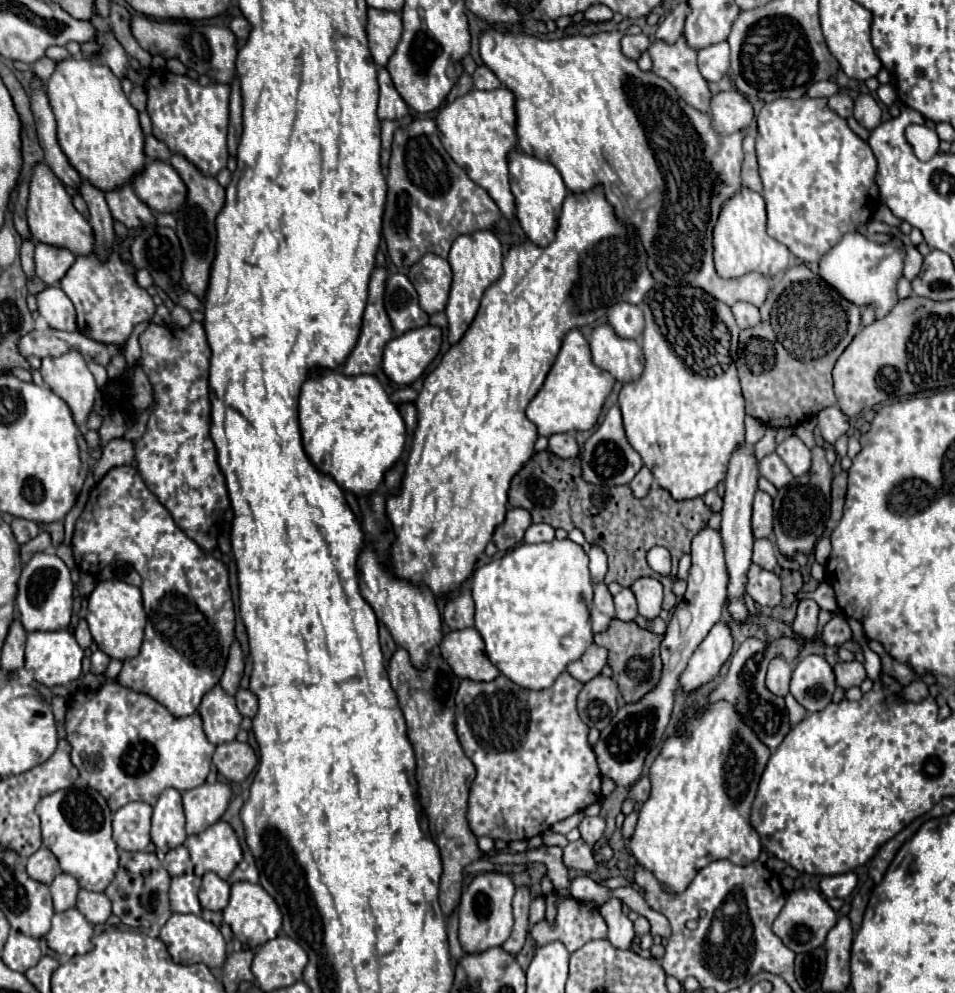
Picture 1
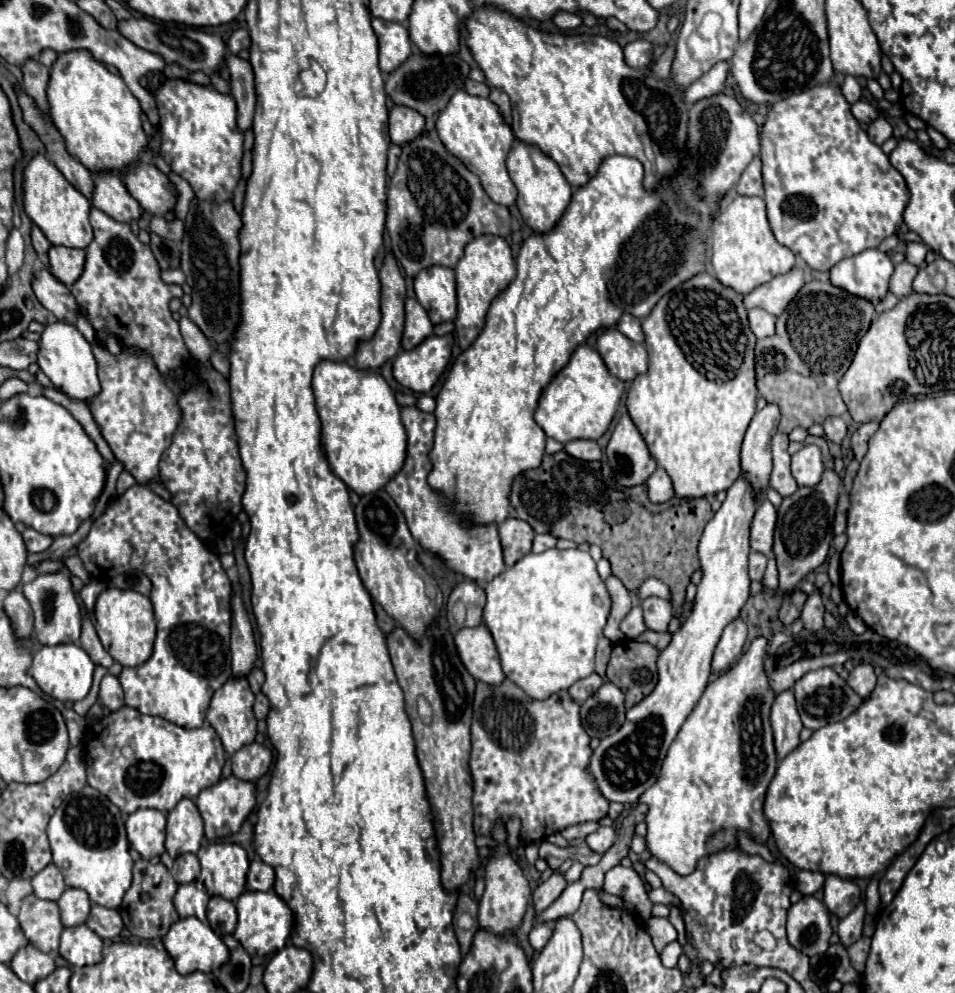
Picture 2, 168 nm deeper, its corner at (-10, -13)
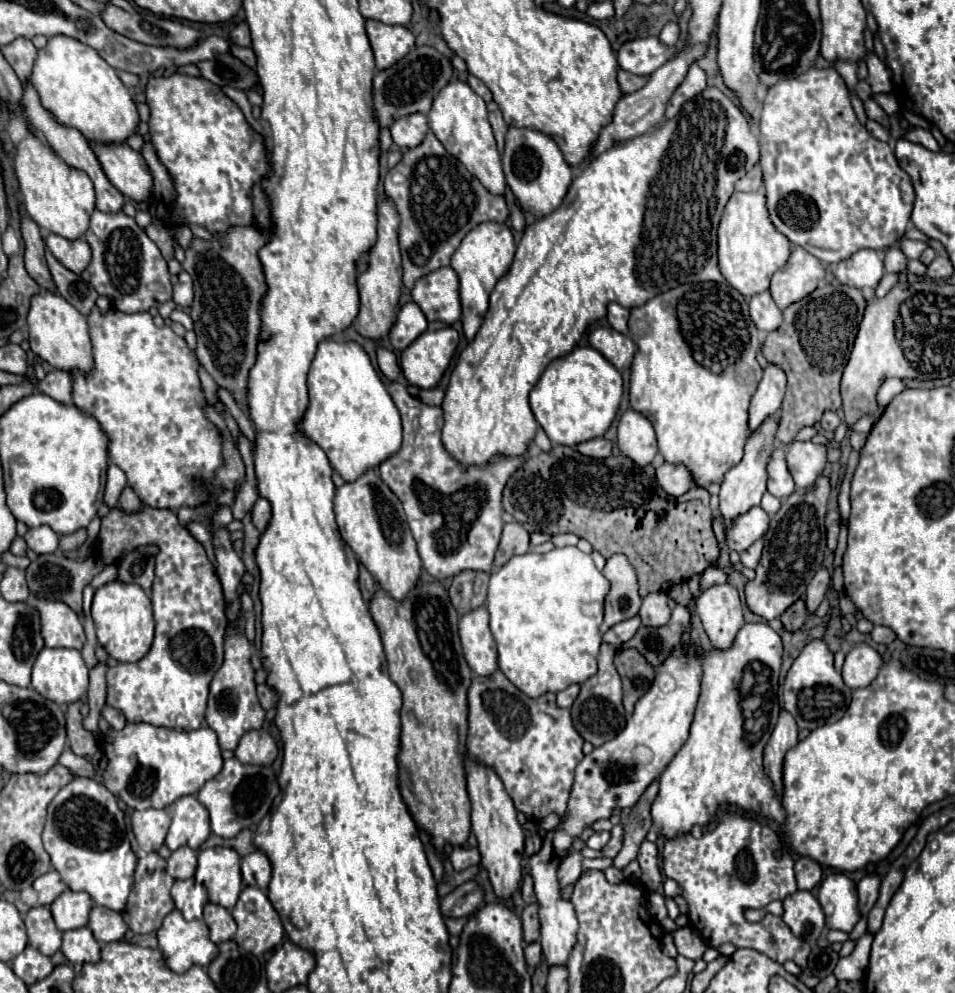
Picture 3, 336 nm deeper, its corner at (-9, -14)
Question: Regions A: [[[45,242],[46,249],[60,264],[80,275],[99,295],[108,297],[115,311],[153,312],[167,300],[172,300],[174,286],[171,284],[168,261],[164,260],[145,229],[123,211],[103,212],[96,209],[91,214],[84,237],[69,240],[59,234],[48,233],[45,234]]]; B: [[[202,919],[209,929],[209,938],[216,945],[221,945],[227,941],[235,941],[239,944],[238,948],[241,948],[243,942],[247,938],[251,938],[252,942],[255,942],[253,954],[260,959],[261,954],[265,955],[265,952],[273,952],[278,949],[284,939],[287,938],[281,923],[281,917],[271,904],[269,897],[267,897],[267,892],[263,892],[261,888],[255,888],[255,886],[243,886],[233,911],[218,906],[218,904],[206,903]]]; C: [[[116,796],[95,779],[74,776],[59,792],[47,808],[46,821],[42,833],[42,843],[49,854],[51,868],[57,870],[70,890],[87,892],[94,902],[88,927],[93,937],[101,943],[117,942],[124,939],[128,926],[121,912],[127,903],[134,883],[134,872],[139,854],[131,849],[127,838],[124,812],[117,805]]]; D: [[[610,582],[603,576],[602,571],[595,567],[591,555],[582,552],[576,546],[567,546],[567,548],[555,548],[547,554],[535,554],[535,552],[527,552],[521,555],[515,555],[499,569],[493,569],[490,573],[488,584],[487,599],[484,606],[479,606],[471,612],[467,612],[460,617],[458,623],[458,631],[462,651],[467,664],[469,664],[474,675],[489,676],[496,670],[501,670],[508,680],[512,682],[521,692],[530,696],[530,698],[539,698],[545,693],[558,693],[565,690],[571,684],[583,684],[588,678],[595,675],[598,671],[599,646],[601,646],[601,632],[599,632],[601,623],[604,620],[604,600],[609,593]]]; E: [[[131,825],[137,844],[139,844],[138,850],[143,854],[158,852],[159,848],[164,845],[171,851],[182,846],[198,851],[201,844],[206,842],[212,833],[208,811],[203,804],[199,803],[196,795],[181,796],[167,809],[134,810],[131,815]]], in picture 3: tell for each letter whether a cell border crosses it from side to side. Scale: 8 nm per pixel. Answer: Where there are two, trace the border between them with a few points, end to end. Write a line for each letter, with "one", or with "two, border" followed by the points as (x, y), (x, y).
A: two, border (84, 237), (90, 247), (91, 256), (89, 263), (80, 274)
B: two, border (231, 911), (230, 913), (236, 924), (234, 940)
C: two, border (94, 905), (102, 905), (115, 909), (120, 913)
D: two, border (484, 604), (489, 615), (488, 627), (496, 647), (498, 669)
E: two, border (167, 809), (170, 824), (166, 831), (164, 844)

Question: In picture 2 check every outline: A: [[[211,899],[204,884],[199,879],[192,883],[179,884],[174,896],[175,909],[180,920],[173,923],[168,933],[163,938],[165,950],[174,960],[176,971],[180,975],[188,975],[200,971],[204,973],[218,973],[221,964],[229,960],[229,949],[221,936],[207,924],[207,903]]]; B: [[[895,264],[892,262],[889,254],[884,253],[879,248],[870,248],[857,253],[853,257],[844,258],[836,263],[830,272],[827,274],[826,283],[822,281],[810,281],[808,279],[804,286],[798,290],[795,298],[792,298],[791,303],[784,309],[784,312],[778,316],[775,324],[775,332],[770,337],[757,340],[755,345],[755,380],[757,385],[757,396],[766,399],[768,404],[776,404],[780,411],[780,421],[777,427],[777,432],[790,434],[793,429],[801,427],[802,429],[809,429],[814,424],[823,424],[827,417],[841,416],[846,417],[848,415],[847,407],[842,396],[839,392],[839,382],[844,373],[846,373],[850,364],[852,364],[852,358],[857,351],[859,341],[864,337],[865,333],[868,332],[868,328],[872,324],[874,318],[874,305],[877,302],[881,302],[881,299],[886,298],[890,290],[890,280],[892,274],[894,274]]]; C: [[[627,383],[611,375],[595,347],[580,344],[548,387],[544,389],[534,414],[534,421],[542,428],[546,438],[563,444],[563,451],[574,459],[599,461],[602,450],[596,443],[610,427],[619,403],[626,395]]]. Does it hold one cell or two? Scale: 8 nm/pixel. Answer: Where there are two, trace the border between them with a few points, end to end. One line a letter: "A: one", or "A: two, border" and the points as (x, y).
A: two, border (181, 918), (195, 916), (199, 920), (206, 922)
B: two, border (827, 280), (830, 280), (839, 288), (869, 300), (873, 305)
C: two, border (595, 441), (579, 438), (563, 444)

